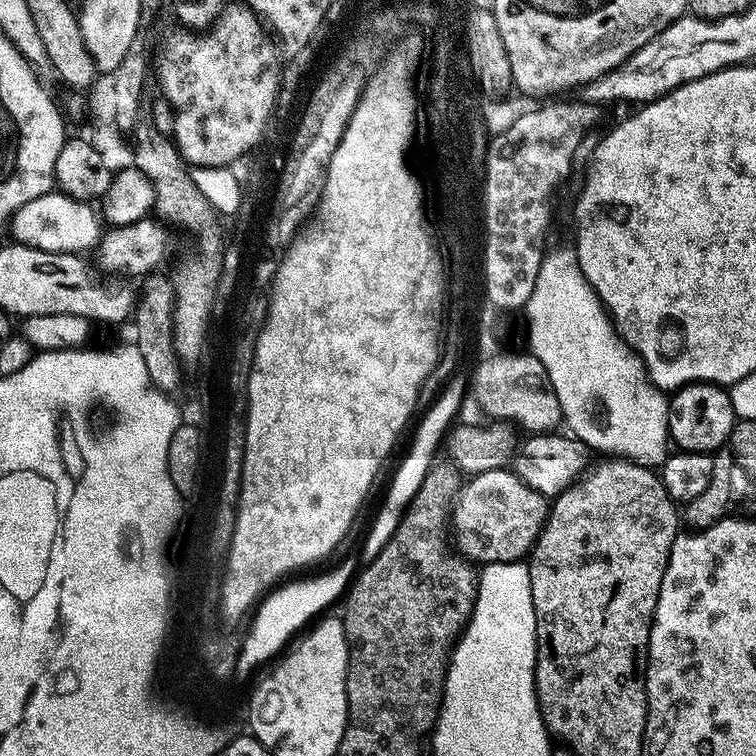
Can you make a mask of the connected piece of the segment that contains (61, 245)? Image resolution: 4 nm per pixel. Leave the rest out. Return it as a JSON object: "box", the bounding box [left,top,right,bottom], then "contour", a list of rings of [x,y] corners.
{"box":[10,190,102,253],"contour":[[[53,190],[26,202],[12,215],[10,232],[13,232],[15,243],[25,244],[47,252],[87,253],[87,248],[95,249],[102,239],[102,216],[96,212],[91,203],[65,196],[59,190]]]}

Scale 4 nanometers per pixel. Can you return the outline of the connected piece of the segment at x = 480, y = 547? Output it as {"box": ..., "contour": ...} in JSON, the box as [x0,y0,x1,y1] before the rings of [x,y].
{"box":[450,467,549,566],"contour":[[[507,467],[475,473],[461,483],[450,511],[450,528],[456,531],[455,551],[480,566],[523,561],[544,528],[549,507],[545,496],[523,484]]]}

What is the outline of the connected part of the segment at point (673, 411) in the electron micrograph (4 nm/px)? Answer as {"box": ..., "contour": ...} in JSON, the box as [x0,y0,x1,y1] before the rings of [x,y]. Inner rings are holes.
{"box":[668,384,737,453],"contour":[[[686,384],[675,389],[668,401],[668,434],[671,443],[682,452],[715,453],[727,442],[737,422],[732,397],[719,384]]]}

